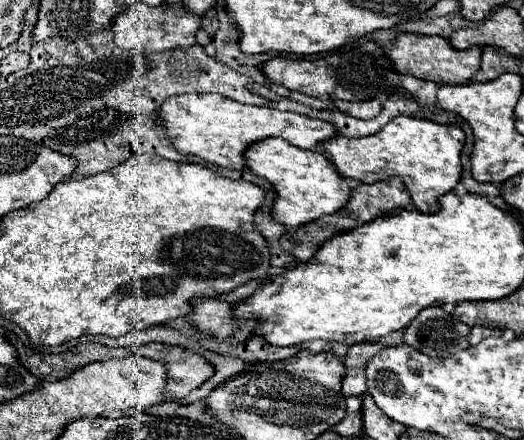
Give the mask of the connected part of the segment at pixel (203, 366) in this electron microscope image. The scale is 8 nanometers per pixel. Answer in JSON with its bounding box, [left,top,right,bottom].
[119,343,213,401]

